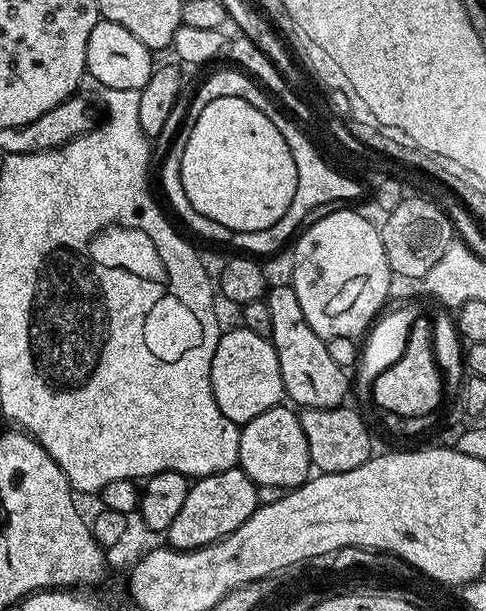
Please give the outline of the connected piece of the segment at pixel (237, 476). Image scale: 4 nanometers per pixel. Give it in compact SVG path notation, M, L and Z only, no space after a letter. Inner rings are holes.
M241 467L197 478L190 486L188 499L184 499L184 507L180 507L176 519L172 519L165 531L165 544L172 549L202 549L224 539L258 509L258 493L259 486Z

